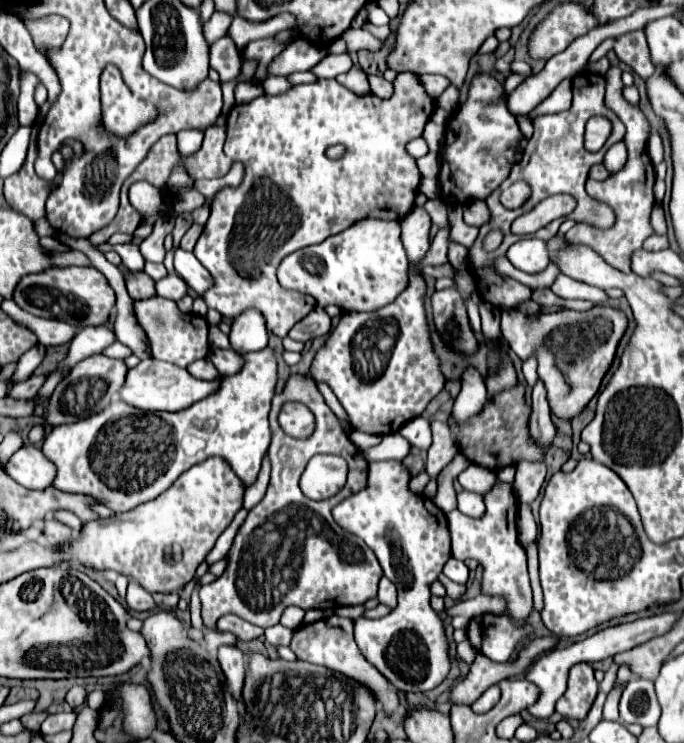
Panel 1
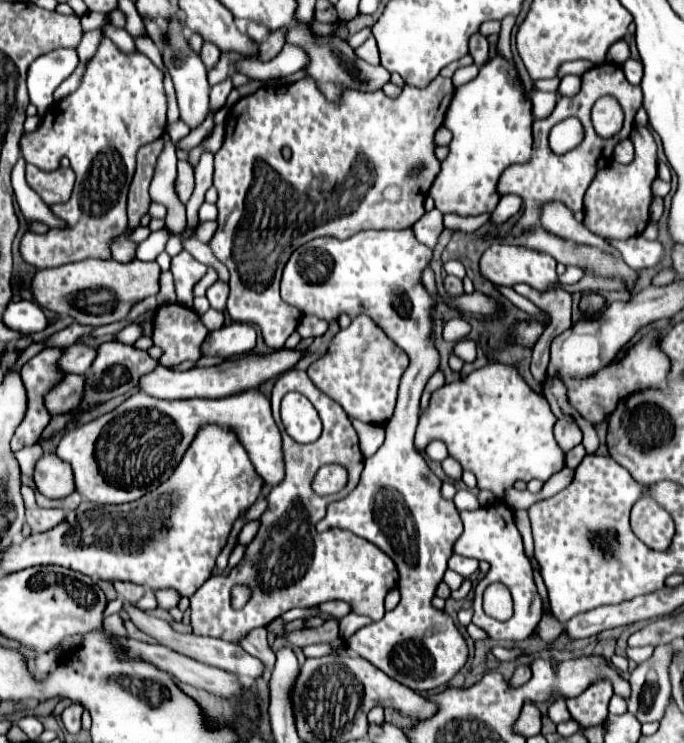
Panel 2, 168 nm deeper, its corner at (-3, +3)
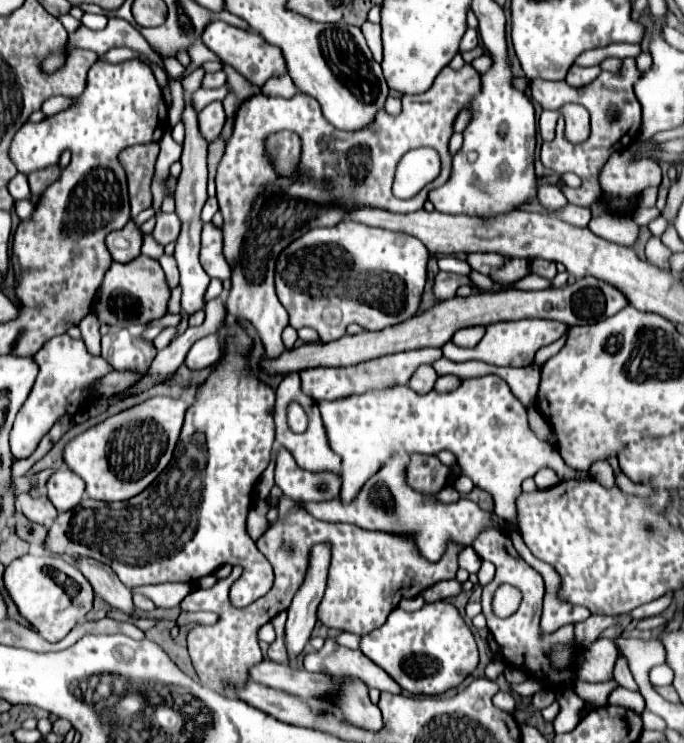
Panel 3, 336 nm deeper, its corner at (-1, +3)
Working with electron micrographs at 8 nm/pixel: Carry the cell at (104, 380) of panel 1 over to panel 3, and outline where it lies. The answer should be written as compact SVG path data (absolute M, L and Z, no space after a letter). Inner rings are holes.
M119 329L117 333L107 333L101 339L101 355L117 371L133 369L143 373L147 371L155 353L157 349L151 341L133 337L127 329Z

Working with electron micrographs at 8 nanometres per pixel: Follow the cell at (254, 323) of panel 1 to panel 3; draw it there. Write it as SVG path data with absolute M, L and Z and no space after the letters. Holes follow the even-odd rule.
M215 333L215 335L207 335L203 339L199 339L187 353L187 359L185 359L185 365L193 371L199 371L199 369L205 369L205 367L211 367L215 365L219 359L221 359L221 353L223 353L223 343L221 343L221 337Z

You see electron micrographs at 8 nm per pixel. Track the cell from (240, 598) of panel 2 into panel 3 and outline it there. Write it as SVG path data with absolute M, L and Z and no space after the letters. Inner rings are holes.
M225 321L225 325L219 329L219 335L223 339L225 351L219 365L197 387L195 399L185 413L185 423L173 459L165 471L151 483L149 489L129 501L105 503L85 497L77 509L59 513L59 517L49 527L49 537L45 541L45 547L53 555L89 555L101 563L107 563L129 589L167 581L195 583L199 577L211 575L219 565L241 565L243 573L229 592L231 603L237 608L253 603L273 587L273 567L249 537L247 515L255 501L257 481L271 461L275 423L269 415L269 409L275 405L275 391L271 385L261 381L255 367L249 365L253 339L247 335L241 323Z

